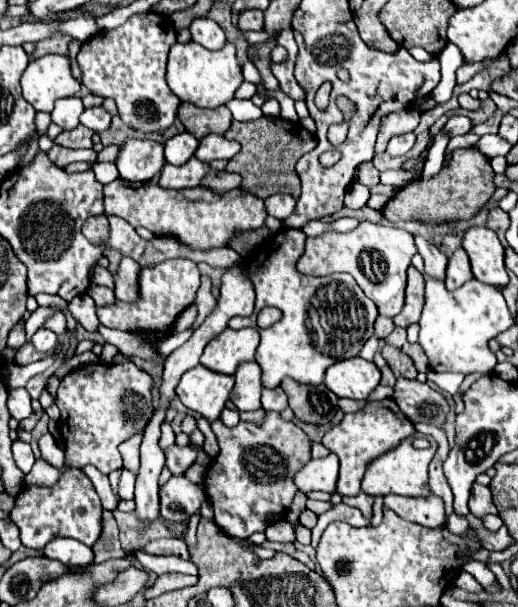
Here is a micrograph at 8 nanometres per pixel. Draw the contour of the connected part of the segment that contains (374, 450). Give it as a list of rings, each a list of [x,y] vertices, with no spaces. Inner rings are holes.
[[[394,399],[366,401],[366,405],[360,411],[344,415],[344,419],[338,425],[334,425],[322,439],[322,443],[340,459],[340,477],[338,477],[336,491],[340,495],[356,495],[360,491],[360,483],[368,463],[396,449],[406,437],[414,433],[416,433],[414,423],[396,407]]]

